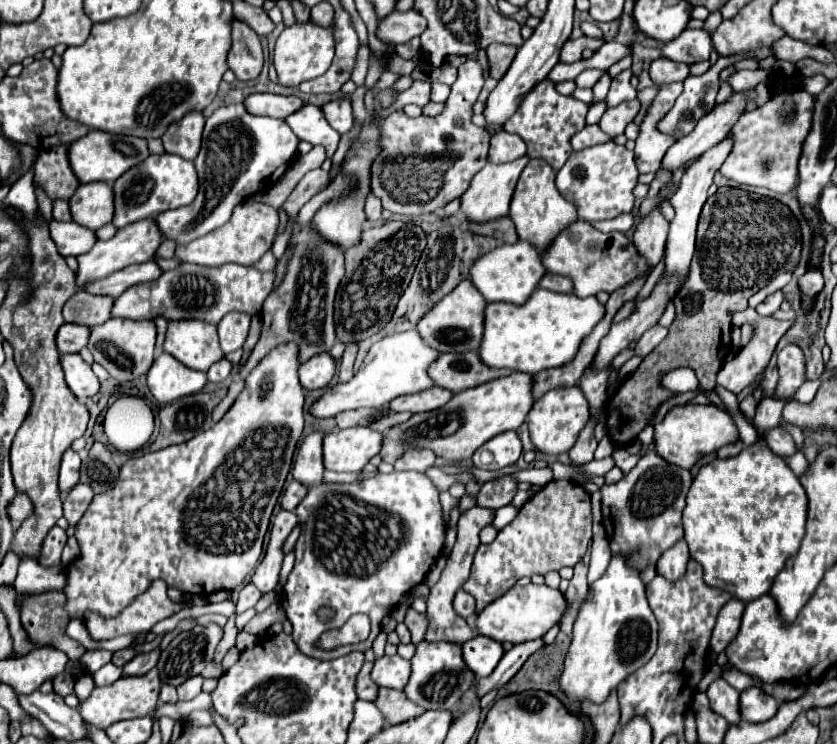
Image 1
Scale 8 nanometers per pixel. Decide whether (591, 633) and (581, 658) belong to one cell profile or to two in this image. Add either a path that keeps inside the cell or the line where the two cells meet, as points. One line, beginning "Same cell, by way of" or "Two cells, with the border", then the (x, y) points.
Same cell, by way of (588, 646)

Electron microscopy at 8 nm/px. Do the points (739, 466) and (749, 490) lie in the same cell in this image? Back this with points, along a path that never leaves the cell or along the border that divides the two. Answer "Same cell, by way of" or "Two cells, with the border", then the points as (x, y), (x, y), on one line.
Same cell, by way of (744, 485)

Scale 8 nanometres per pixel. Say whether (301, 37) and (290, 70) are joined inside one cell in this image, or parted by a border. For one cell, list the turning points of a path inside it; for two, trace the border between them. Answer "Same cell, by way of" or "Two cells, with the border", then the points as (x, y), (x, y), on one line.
Same cell, by way of (280, 61)

